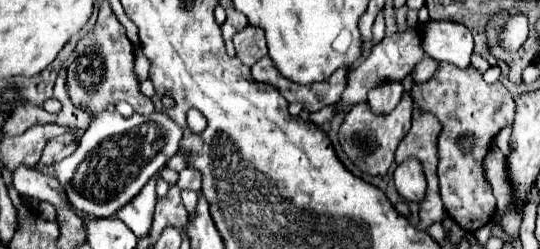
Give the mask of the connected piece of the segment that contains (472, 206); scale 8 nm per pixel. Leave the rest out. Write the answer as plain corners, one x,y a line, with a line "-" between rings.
439,62
431,80
413,84
413,100
421,110
433,112
443,130
439,134
439,184
441,200
449,218
459,222
465,232
477,232
495,216
495,196
483,174
483,158
501,128
513,124
515,102
509,90
501,84
487,84
483,74
473,66
457,68
449,62

